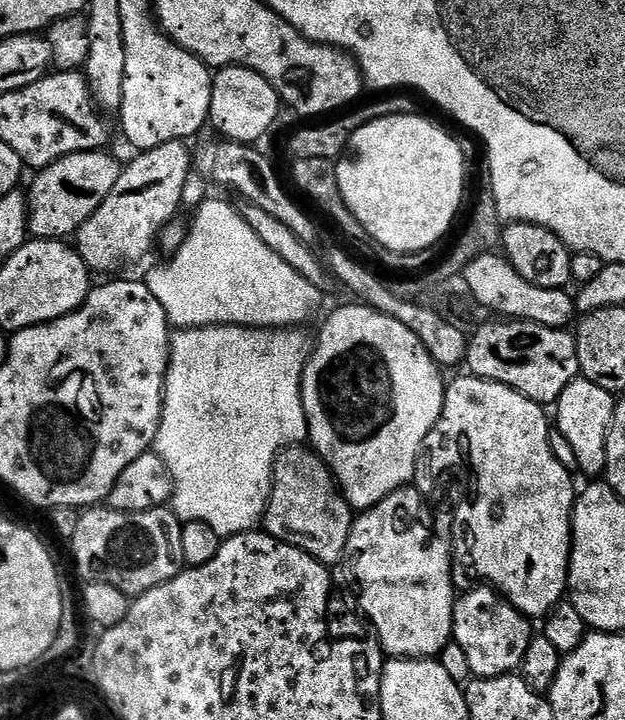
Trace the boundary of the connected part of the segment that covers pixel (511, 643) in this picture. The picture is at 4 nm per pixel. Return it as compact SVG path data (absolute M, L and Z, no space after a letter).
M473 588L465 591L457 599L454 618L452 619L452 634L455 644L466 652L472 676L492 680L495 676L506 676L519 669L520 663L526 658L526 650L534 635L534 629L528 624L531 624L529 617L509 604L499 591L491 588Z

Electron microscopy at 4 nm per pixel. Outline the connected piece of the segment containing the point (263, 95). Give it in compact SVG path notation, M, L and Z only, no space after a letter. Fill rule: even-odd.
M221 68L212 77L212 97L210 98L211 127L221 132L225 141L233 144L255 145L276 124L280 116L282 101L280 95L258 74L249 68Z

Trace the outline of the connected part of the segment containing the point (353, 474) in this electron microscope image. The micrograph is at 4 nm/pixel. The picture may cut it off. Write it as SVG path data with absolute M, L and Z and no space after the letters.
M352 302L356 304L348 304L345 308L340 308L328 321L324 324L324 329L320 332L320 341L315 341L312 349L312 355L308 357L308 365L304 371L304 381L302 382L302 402L306 410L306 418L308 419L308 440L315 452L328 463L332 470L333 476L336 477L336 483L340 486L348 503L353 509L363 510L373 508L378 502L382 502L390 494L394 494L400 488L407 488L415 481L416 463L420 457L420 451L424 448L426 438L430 434L430 430L438 422L438 418L444 409L444 390L446 380L443 380L442 369L432 355L426 350L426 346L422 346L422 342L413 332L406 330L406 326L402 326L402 322L398 322L394 318L390 318L386 314L382 314L378 310L365 306L360 302Z

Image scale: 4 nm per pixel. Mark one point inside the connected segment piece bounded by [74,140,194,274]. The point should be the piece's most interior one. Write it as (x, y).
(148, 193)

